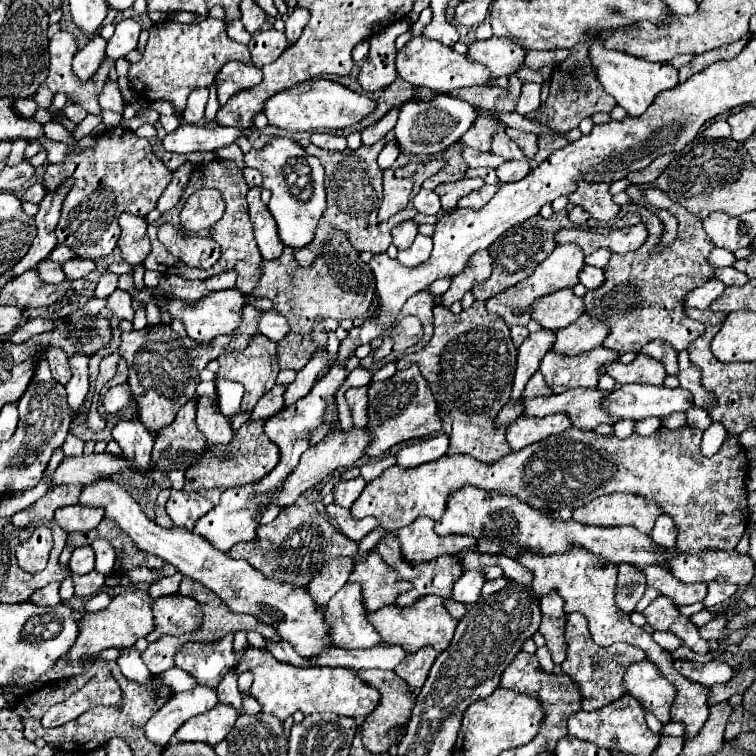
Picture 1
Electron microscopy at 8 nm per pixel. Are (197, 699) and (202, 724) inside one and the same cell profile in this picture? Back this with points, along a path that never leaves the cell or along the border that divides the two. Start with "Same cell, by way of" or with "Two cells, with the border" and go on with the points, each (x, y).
Two cells, with the border (174, 739), (174, 734), (183, 726), (183, 723), (188, 722), (189, 719), (197, 715), (205, 714), (220, 704)

